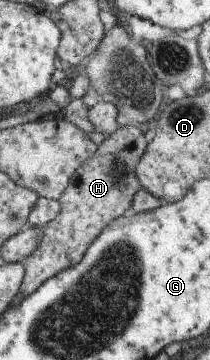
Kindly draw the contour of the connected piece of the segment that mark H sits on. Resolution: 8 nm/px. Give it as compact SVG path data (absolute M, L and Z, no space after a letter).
M133 124L119 126L96 145L95 153L76 169L70 183L58 197L58 214L42 227L42 238L24 261L24 276L17 300L35 291L46 279L56 276L68 265L76 264L86 247L111 221L130 212L130 203L140 183L134 174L134 165L145 151L143 133Z

